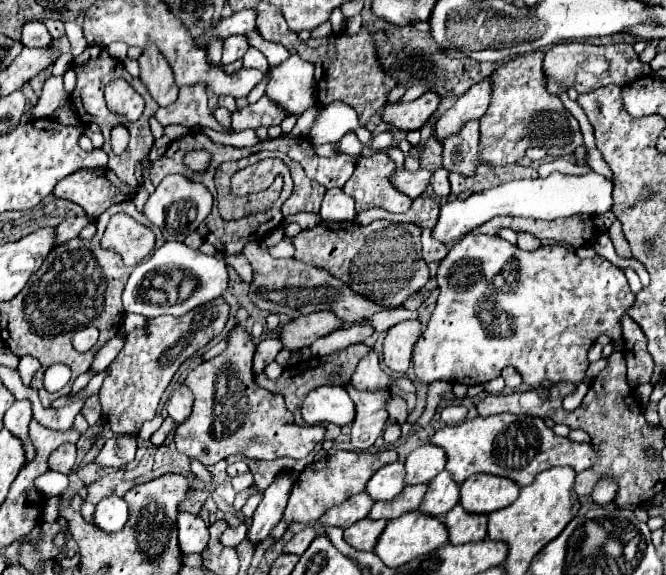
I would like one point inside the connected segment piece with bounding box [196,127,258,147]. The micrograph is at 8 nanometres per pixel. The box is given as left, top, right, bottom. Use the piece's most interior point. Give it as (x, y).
(246, 138)

